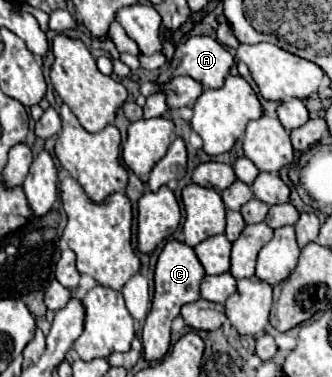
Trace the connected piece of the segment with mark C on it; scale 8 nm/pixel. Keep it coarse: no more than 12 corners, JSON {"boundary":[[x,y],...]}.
{"boundary":[[168,240],[154,272],[142,328],[146,360],[170,348],[170,324],[200,298],[204,268],[184,242]]}

